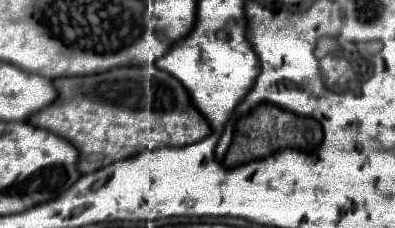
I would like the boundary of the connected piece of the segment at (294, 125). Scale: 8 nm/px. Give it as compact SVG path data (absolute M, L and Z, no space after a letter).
M261 104L253 110L251 116L237 122L237 132L235 132L233 144L231 144L223 164L227 168L237 168L251 160L267 158L283 148L297 148L303 152L313 152L313 148L317 148L321 144L321 140L323 140L323 130L317 120L311 122L311 118L301 118L301 116L281 110L273 104Z

